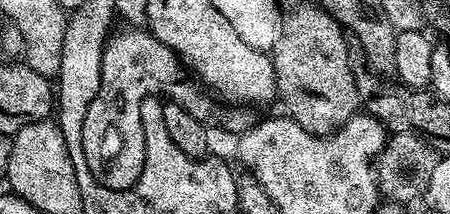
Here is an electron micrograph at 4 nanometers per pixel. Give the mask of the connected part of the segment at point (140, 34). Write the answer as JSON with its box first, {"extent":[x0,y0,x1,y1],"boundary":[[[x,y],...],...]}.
{"extent":[81,24,181,190],"boundary":[[[130,24],[122,28],[124,30],[119,35],[116,33],[103,47],[97,96],[93,96],[89,112],[85,112],[85,124],[81,128],[81,148],[85,152],[87,170],[98,185],[110,190],[118,190],[124,185],[123,173],[126,172],[127,166],[133,165],[134,162],[135,165],[142,163],[145,152],[145,128],[141,124],[141,104],[152,96],[165,96],[181,76],[180,59],[168,46],[161,45],[149,29]]]}

